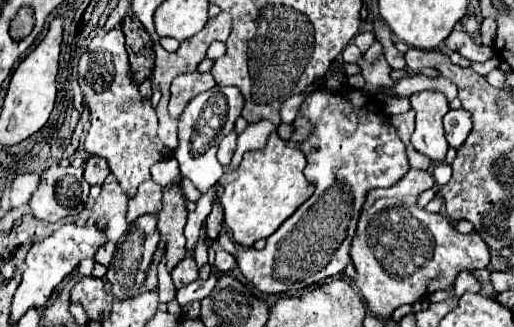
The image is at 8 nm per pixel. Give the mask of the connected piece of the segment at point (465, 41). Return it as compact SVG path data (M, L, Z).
M452 30L450 36L444 40L444 44L446 44L450 50L462 54L464 58L468 58L468 60L472 60L472 62L486 62L486 60L494 58L494 54L496 54L494 48L490 48L490 46L478 46L478 44L476 44L466 32L462 32L462 30Z

